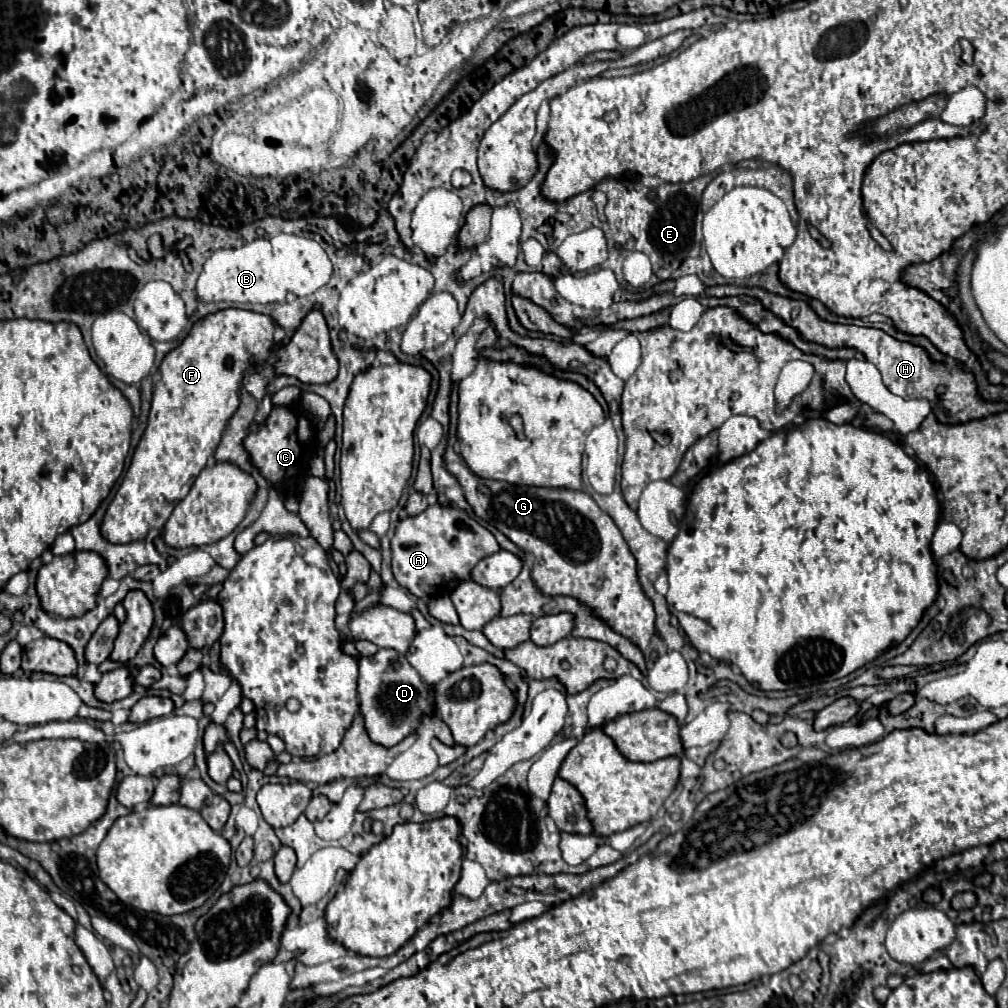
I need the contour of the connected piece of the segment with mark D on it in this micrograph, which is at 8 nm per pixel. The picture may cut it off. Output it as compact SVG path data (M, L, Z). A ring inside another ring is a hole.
M343 638L341 652L351 654L359 662L359 700L361 700L361 712L365 716L365 728L367 728L371 740L385 748L399 744L407 734L411 734L419 728L419 724L425 716L431 716L431 714L441 716L441 720L445 720L445 724L451 728L455 742L469 748L469 746L475 746L489 730L507 722L513 716L515 706L517 706L517 698L515 698L513 690L507 686L505 676L499 672L497 666L487 664L487 662L461 668L461 670L449 674L445 680L441 680L439 686L427 688L427 684L421 680L417 670L407 662L407 658L395 650L379 650L377 654L367 658L355 650L355 644L351 638Z

